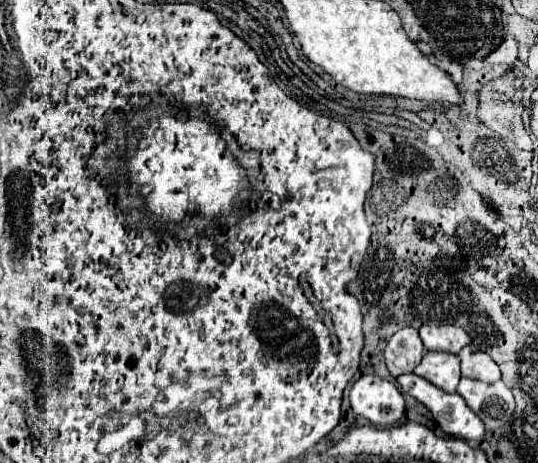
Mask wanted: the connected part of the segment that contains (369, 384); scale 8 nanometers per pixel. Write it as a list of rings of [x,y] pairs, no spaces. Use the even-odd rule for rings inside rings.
[[[361,375],[353,383],[349,399],[351,409],[373,425],[395,425],[405,415],[405,401],[399,389],[377,375]]]

